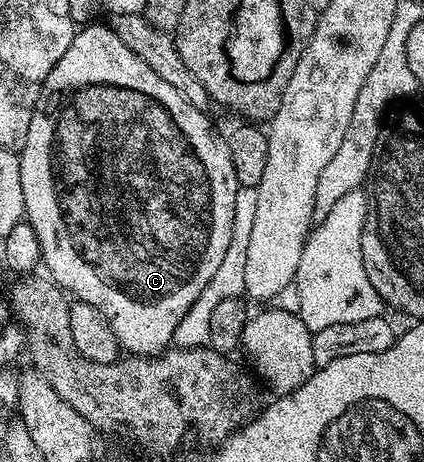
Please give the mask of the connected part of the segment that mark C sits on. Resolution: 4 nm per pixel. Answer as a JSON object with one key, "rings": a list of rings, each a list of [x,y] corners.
{"rings":[[[85,24],[78,29],[71,40],[71,48],[63,52],[63,60],[51,68],[47,80],[41,86],[41,95],[33,109],[31,124],[27,128],[27,140],[21,145],[19,157],[21,167],[19,176],[23,180],[23,200],[25,201],[25,218],[38,237],[41,249],[40,261],[46,266],[48,277],[56,282],[66,295],[78,302],[91,304],[109,320],[115,340],[119,340],[122,351],[129,356],[156,356],[170,349],[175,328],[179,320],[189,311],[191,304],[199,300],[199,292],[207,288],[211,276],[223,256],[227,256],[227,244],[231,244],[231,228],[235,216],[235,196],[239,189],[235,180],[235,168],[231,164],[229,143],[217,135],[215,127],[209,123],[209,114],[196,110],[171,84],[155,76],[119,36],[115,36],[112,25],[93,26]]]}

